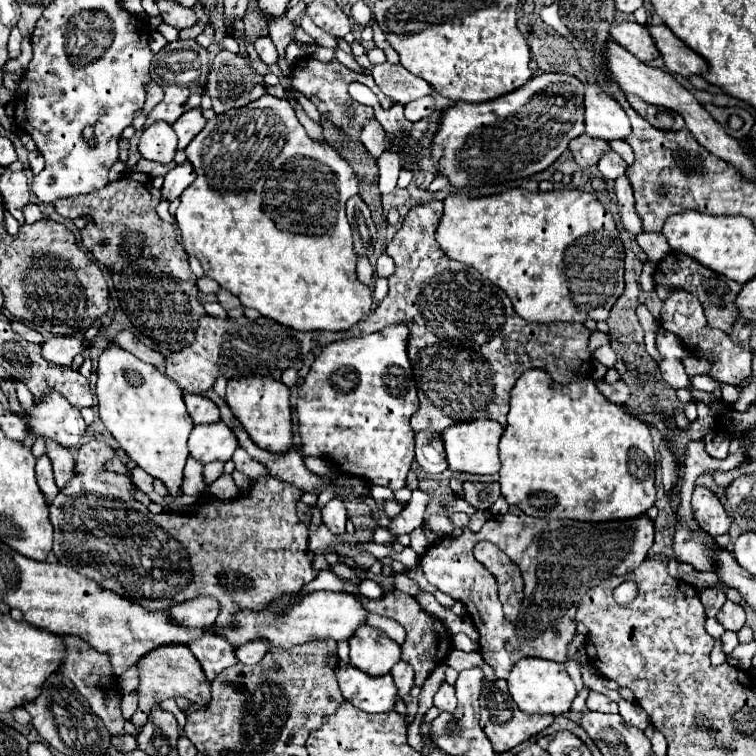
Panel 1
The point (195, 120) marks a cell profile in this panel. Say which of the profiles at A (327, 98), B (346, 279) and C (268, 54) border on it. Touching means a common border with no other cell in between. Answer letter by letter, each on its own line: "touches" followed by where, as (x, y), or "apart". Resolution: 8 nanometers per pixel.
A: apart
B: touches (196, 135)
C: apart

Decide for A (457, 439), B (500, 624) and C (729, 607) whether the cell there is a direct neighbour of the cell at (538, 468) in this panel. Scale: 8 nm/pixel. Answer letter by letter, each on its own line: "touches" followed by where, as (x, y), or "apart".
A: touches (497, 450)
B: touches (571, 518)
C: apart

